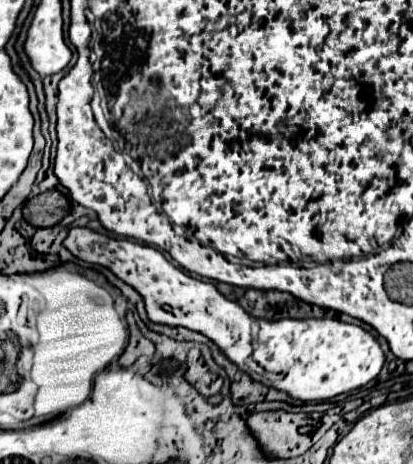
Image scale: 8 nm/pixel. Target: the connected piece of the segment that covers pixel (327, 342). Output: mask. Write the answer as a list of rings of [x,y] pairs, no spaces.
[[[72,228],[64,246],[76,258],[88,264],[100,264],[116,278],[130,284],[144,298],[152,322],[184,326],[208,336],[220,352],[252,380],[286,392],[294,400],[324,402],[338,394],[349,393],[374,380],[384,366],[386,358],[380,342],[364,328],[332,318],[276,322],[252,318],[244,308],[226,300],[214,284],[188,276],[152,246],[130,242],[128,238],[118,240],[104,236],[90,228]]]

